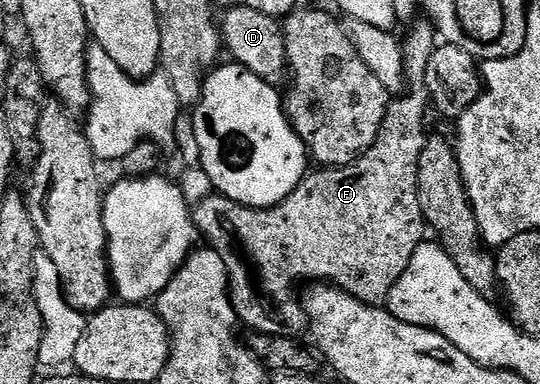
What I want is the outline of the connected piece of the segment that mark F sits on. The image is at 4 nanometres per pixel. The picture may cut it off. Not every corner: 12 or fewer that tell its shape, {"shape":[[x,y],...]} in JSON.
{"shape":[[436,27],[375,144],[276,206],[192,210],[249,331],[299,335],[296,282],[387,303],[425,241]]}

